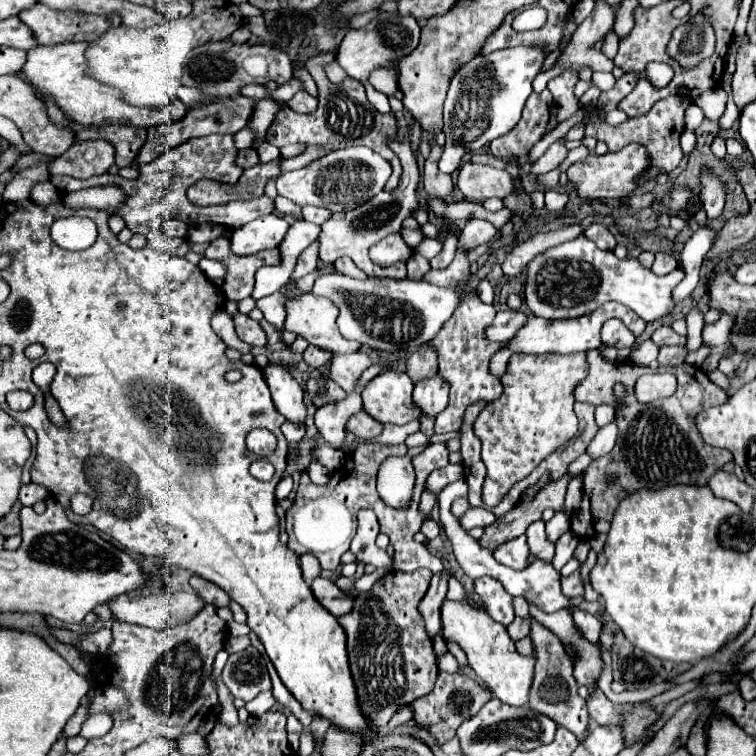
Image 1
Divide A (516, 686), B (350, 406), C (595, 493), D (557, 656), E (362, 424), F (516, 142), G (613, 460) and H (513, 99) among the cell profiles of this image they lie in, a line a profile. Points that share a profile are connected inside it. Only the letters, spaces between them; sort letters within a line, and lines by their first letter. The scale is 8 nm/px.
A
B
C G
D
E
F
H

